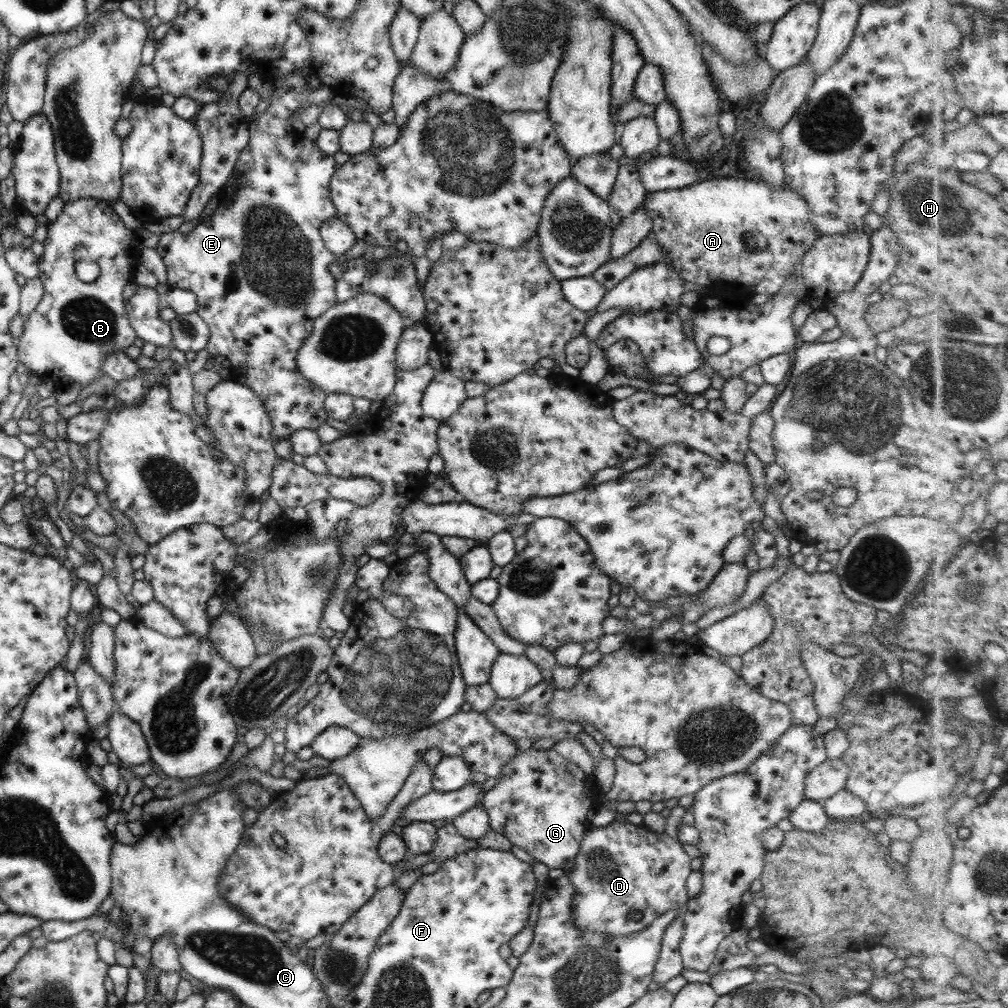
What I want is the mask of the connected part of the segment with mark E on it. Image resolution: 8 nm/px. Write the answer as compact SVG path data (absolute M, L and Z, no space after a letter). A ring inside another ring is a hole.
M289 74L289 76L281 76L279 80L271 83L270 94L273 97L269 98L269 106L267 109L256 116L248 126L248 143L247 146L239 153L235 166L230 176L227 178L225 185L216 193L218 203L210 215L204 216L200 223L186 234L179 233L179 231L169 231L159 235L158 244L156 246L156 253L161 257L166 268L166 279L171 288L179 288L181 290L189 291L196 296L197 314L203 322L208 326L210 335L206 345L205 352L209 354L210 358L216 356L224 356L231 363L229 367L230 379L239 384L247 385L258 397L259 402L263 405L266 415L269 417L271 423L271 436L276 440L288 438L294 430L309 429L316 430L321 424L326 422L328 416L325 414L323 406L323 399L325 394L321 394L319 387L311 384L304 376L301 376L296 370L295 355L298 348L301 348L304 340L311 334L313 322L319 319L321 314L325 313L331 305L337 303L335 296L335 279L328 271L328 266L339 260L337 256L331 254L323 244L320 237L320 226L324 220L336 216L336 210L329 198L330 195L330 180L335 173L337 165L333 161L333 156L321 153L313 142L302 137L301 132L292 129L289 118L298 109L304 109L310 106L313 110L324 106L332 101L332 92L329 87L320 85L316 89L310 89L306 85L306 79L300 74Z

